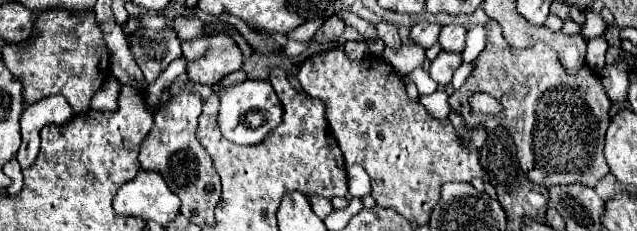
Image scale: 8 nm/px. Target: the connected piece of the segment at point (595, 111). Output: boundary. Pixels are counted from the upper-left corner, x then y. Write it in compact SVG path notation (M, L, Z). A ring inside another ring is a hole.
M489 20L489 42L487 42L485 50L479 54L473 74L467 78L467 82L461 86L461 90L451 94L449 106L453 110L459 110L465 116L467 126L485 124L491 130L497 124L503 124L507 128L507 132L511 134L511 138L515 140L519 166L523 168L523 172L527 174L527 178L533 184L551 188L555 184L573 184L575 182L575 184L585 184L589 188L595 188L595 184L609 172L609 166L603 156L603 146L605 146L605 130L611 122L611 116L609 116L611 100L605 94L605 88L603 88L597 72L579 72L573 76L567 74L557 52L553 52L553 48L549 48L547 44L535 44L521 52L513 52L513 48L509 48L507 40L501 34L501 26L493 20ZM477 92L485 92L501 102L501 106L503 106L501 120L493 120L491 116L487 118L483 114L475 114L471 110L469 98Z

